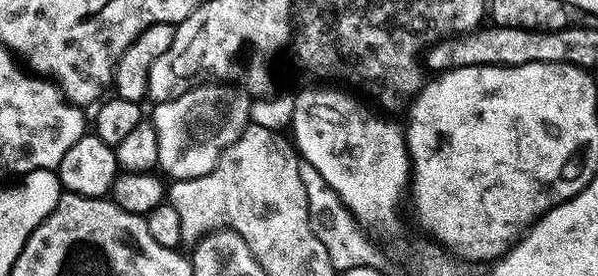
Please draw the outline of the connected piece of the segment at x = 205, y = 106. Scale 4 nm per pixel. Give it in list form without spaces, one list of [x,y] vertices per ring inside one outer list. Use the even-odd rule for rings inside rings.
[[[204,83],[185,91],[180,97],[173,97],[170,101],[158,102],[152,113],[150,110],[149,120],[151,126],[157,131],[159,169],[168,178],[177,181],[197,179],[201,175],[209,175],[209,171],[213,171],[213,167],[217,167],[217,159],[221,159],[224,151],[242,135],[243,130],[252,120],[250,100],[252,101],[252,98],[246,92],[240,91],[234,85]]]

